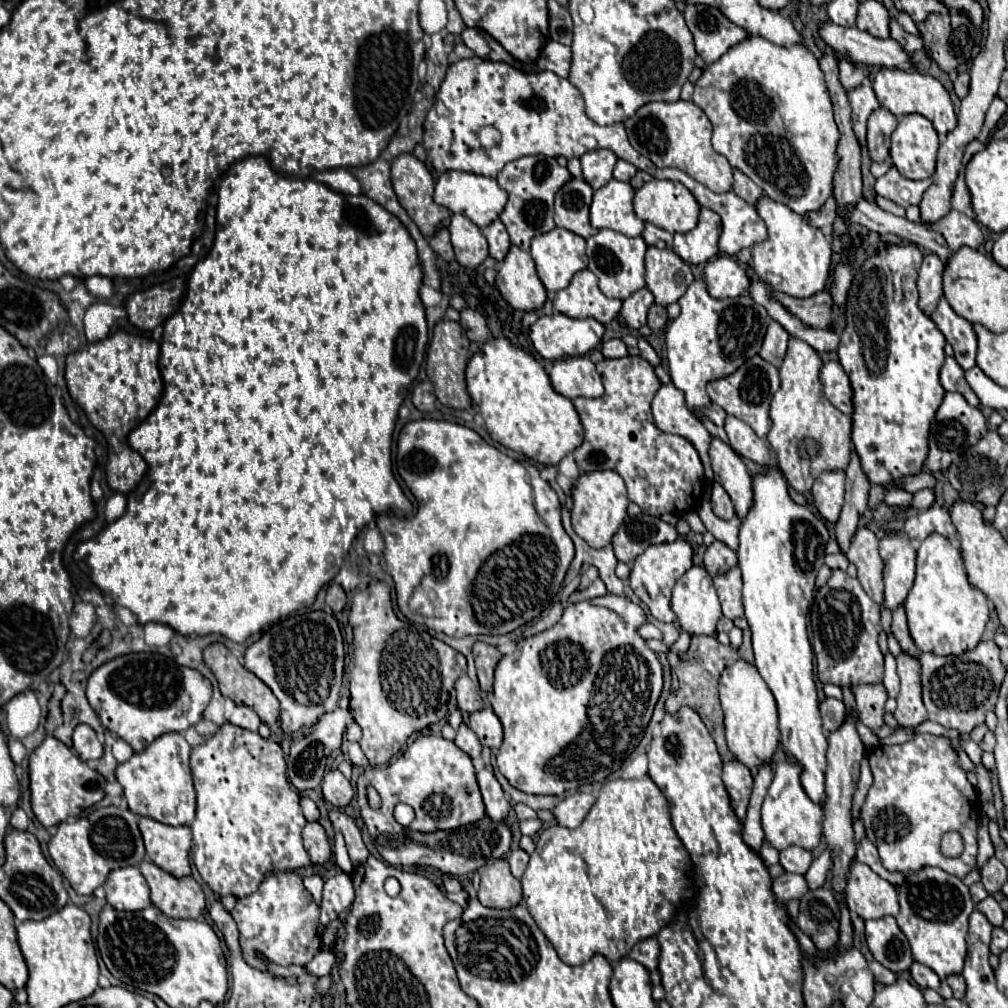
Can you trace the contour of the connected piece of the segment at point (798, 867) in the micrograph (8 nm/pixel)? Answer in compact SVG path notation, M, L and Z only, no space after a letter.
M789 846L779 852L779 862L787 872L805 874L813 862L813 852L801 846Z

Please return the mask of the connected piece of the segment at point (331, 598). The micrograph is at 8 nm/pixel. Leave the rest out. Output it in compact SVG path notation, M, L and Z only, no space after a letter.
M333 582L333 584L329 586L329 590L327 590L327 604L329 604L335 612L343 610L345 604L347 604L347 596L345 596L343 588L341 588L339 584L335 584L335 582Z

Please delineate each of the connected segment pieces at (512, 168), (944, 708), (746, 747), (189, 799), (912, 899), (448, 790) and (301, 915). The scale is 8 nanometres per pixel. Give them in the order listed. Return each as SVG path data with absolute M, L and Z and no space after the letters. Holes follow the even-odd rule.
M523 156L519 160L509 162L499 174L497 174L497 184L507 190L509 200L499 214L499 220L505 224L511 244L519 246L521 250L529 252L529 242L537 234L545 234L555 228L553 222L553 198L557 190L571 178L569 170L559 166L555 158L549 156Z
M993 640L979 642L975 650L959 656L921 656L923 676L923 704L929 712L929 720L945 728L973 728L977 716L973 712L987 712L995 708L999 686L1005 676L1005 668L999 662L999 648Z
M737 660L727 666L719 678L721 708L725 712L725 730L727 744L737 760L743 760L751 768L751 774L757 774L763 762L769 762L777 744L779 744L779 726L777 726L777 704L775 698L757 672L757 668L745 660Z
M179 732L155 738L145 752L133 754L131 760L117 766L117 782L123 786L125 800L133 814L151 816L163 824L189 826L195 818L196 794L189 768L191 746Z
M921 868L917 872L909 872L897 892L899 914L895 920L909 940L913 960L927 964L933 972L939 972L941 980L949 974L959 974L967 954L967 918L975 910L969 888L957 876L947 874L941 868Z
M419 736L401 758L385 768L367 768L357 778L357 804L371 836L399 834L405 828L393 818L397 802L405 802L415 810L411 832L437 832L453 830L485 816L485 806L475 780L471 758L443 736ZM373 784L383 800L379 810L371 810L365 800L365 786Z
M295 872L269 874L255 894L237 900L231 916L241 932L245 960L261 971L265 971L269 962L303 966L321 950L321 938L317 936L319 906L313 902L313 896L305 890L303 880Z

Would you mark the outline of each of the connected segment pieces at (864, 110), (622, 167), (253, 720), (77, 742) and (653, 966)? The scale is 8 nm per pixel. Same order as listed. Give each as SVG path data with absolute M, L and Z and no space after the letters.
M861 84L853 90L847 92L853 114L851 114L851 122L853 122L853 132L859 140L859 144L865 144L865 132L867 132L867 118L873 110L879 108L879 102L871 90L869 84Z
M617 160L615 164L615 170L613 170L613 178L615 180L621 180L621 182L629 182L633 176L635 176L637 168L625 160Z
M237 706L237 708L233 710L229 722L235 724L235 726L239 726L239 728L247 728L247 730L251 730L251 732L257 732L257 728L259 728L259 724L261 724L259 716L257 716L249 706Z
M79 724L73 732L73 750L81 760L99 760L103 756L103 744L99 742L95 730L87 724Z
M655 938L641 940L639 944L635 944L635 948L631 948L629 958L643 964L647 970L657 970L657 962L659 962L659 944L657 944L657 940Z

